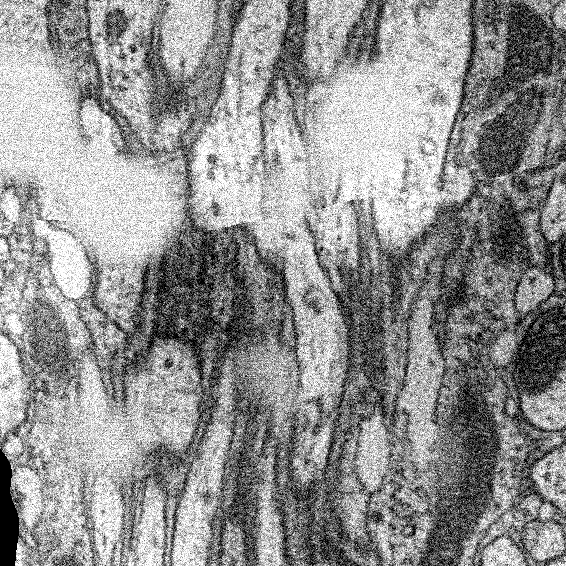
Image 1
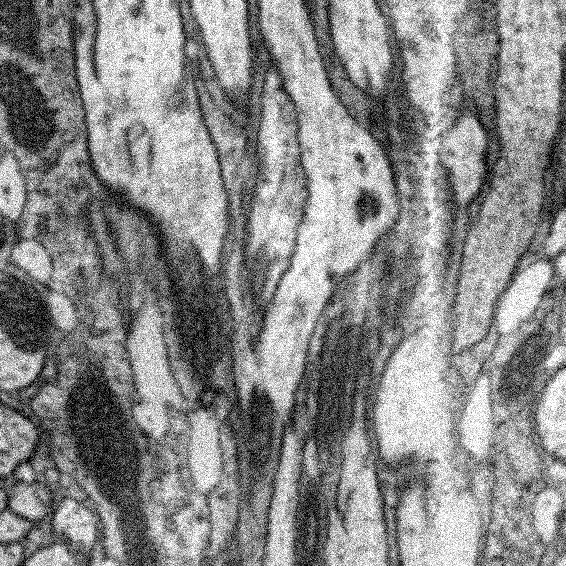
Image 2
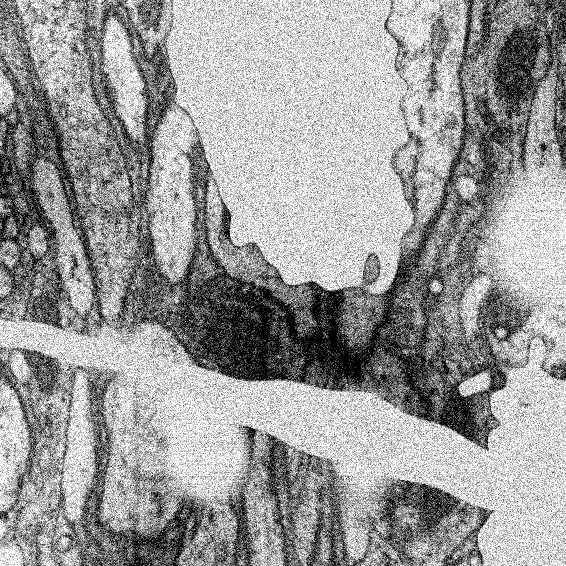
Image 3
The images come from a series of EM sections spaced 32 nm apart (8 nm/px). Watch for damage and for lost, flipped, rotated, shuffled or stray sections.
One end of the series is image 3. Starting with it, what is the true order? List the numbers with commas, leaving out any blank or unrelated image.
3, 2, 1

